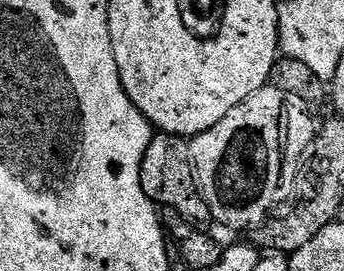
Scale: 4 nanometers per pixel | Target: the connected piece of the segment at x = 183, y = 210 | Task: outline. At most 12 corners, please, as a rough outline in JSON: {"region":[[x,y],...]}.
{"region":[[155,133],[140,168],[159,207],[206,228],[212,212],[194,178],[190,142]]}

